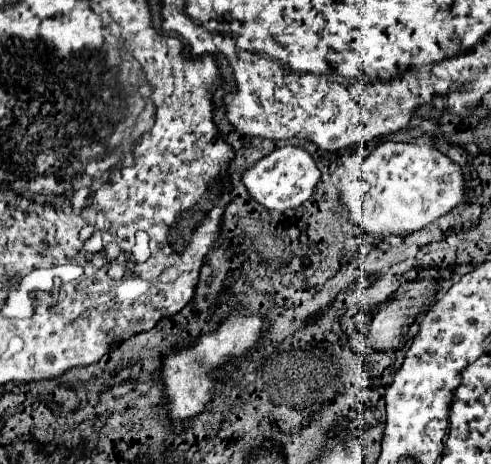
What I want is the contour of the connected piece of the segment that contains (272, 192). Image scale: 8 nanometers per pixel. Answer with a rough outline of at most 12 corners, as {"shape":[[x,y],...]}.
{"shape":[[294,145],[242,177],[266,209],[308,201],[320,181],[312,155]]}

